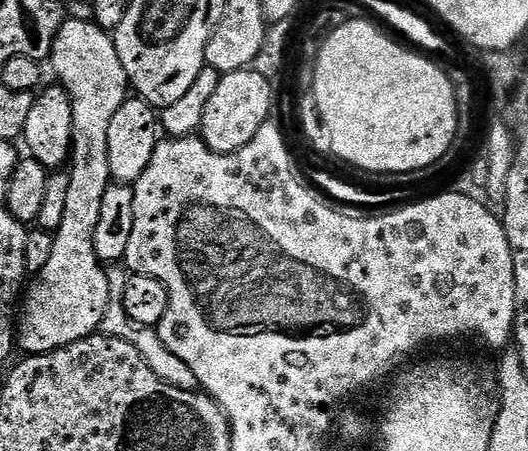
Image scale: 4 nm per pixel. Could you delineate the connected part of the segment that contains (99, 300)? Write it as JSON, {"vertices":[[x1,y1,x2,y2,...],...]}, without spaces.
{"vertices":[[64,18,63,24,59,27,59,31,55,34,55,40,51,42,51,53,49,56,51,67,55,70,58,86,65,89,65,93,69,97,69,101,73,105,73,133,71,134,71,158,69,160,69,193,65,196,65,217,61,217,61,225,53,233,51,242,50,255,44,260,41,271,36,272,32,278,33,283,28,284,26,293,24,294,22,303,17,315,16,322,16,346,21,352,27,355,43,355,45,352,56,351,57,348,63,348,65,345,73,344,84,337,94,334,98,328,102,326,104,313,107,312,108,301,111,299,111,286,108,283,106,268,102,265,96,255,95,245,93,245,93,229,97,229,97,217,101,217,101,201,105,197,107,188,111,186,113,180,111,170,109,169,109,125,113,122,113,117,117,113,117,109,121,109,121,105,129,97,129,84,127,82,127,74,121,65,121,57,117,57,117,49,115,48,115,40,108,32,100,29,90,18,87,19,71,19]]}

